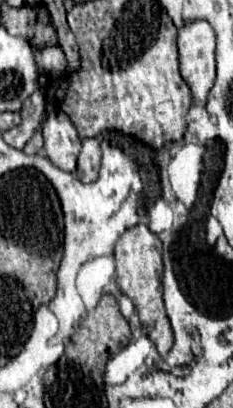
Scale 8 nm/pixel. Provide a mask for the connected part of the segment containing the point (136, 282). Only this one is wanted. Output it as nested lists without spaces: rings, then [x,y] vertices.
[[[135,225],[127,229],[117,245],[115,245],[115,267],[117,267],[117,285],[123,295],[127,295],[141,319],[141,325],[149,339],[155,343],[161,357],[165,357],[173,347],[173,331],[169,319],[165,315],[163,299],[161,299],[161,275],[163,275],[163,261],[161,261],[161,239],[151,233],[145,225]]]

